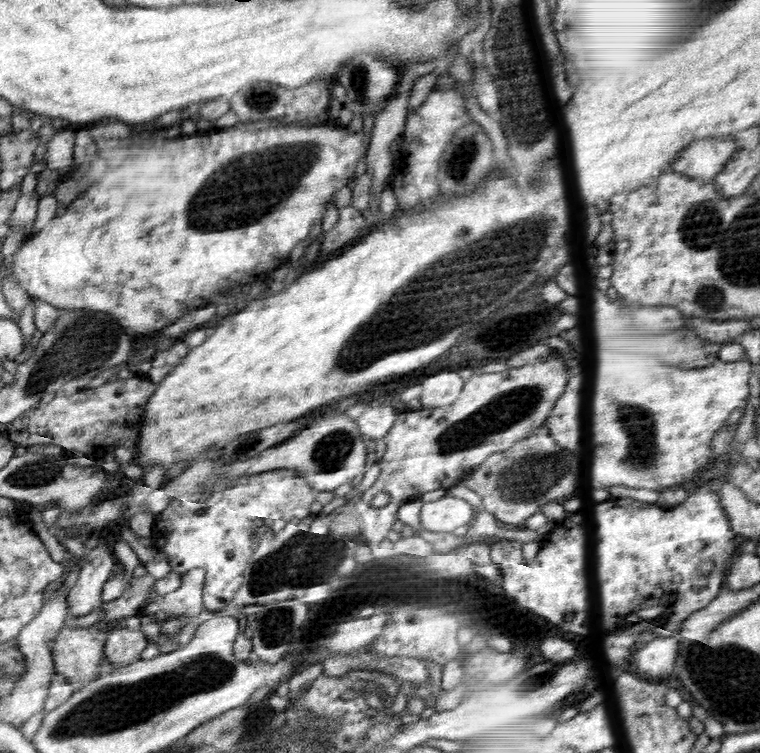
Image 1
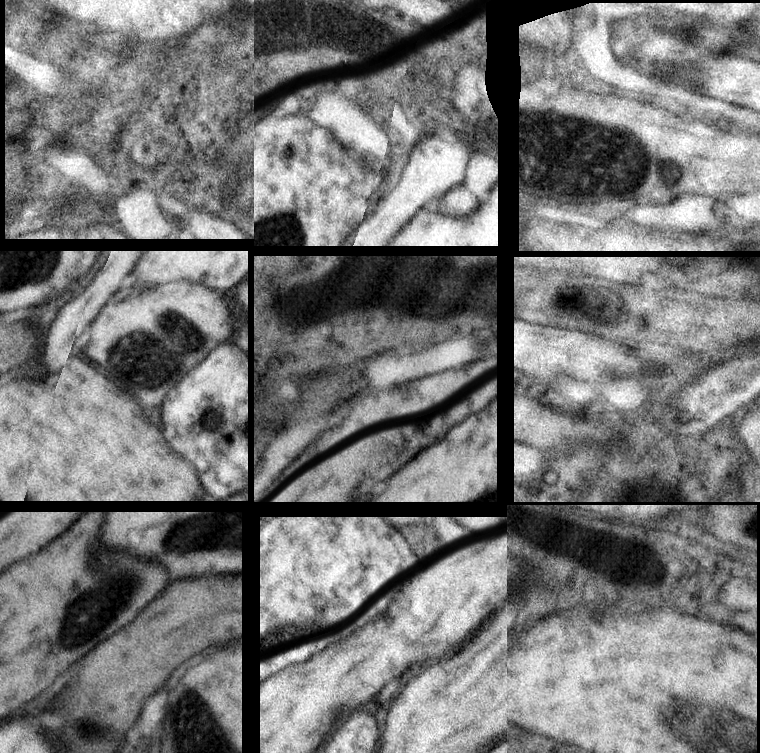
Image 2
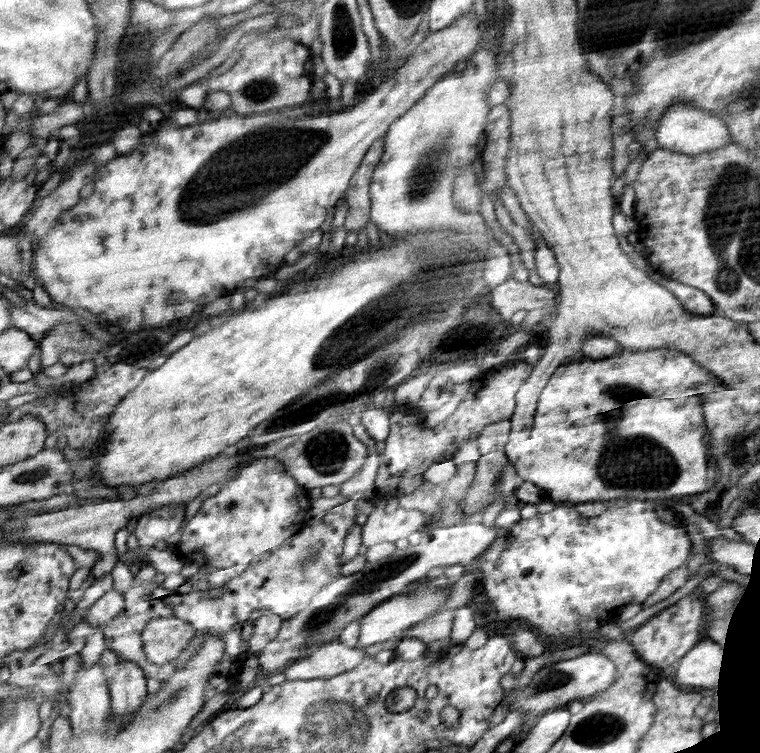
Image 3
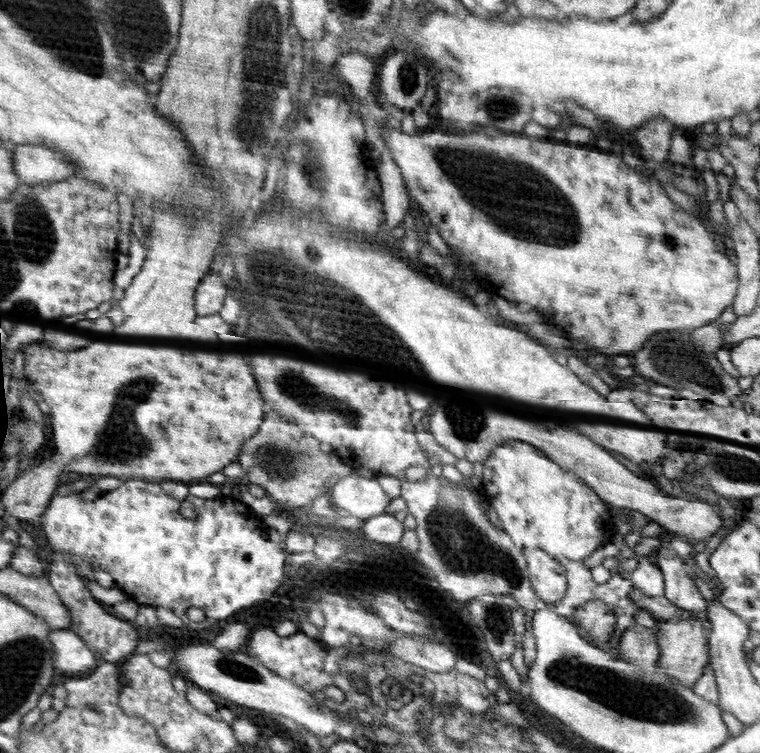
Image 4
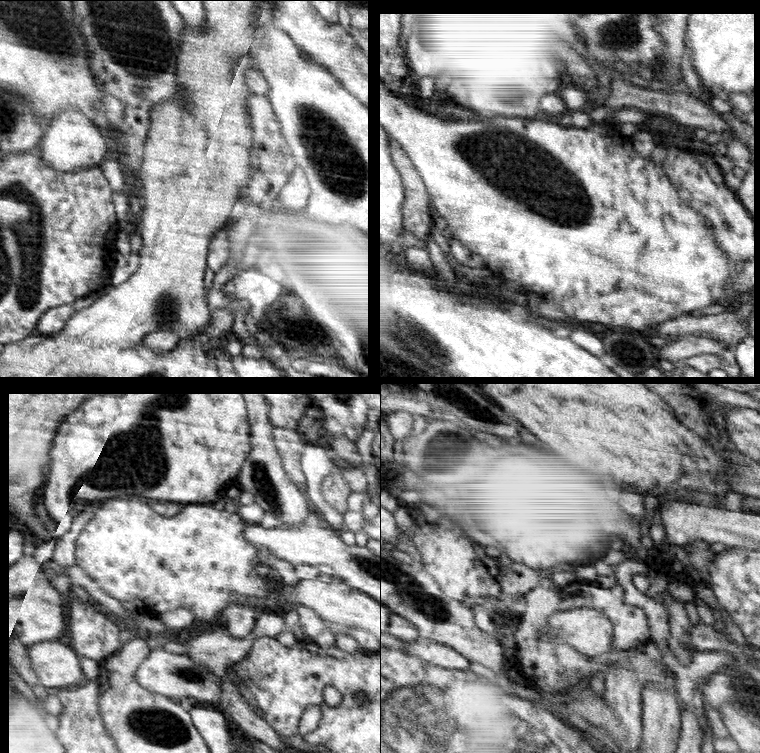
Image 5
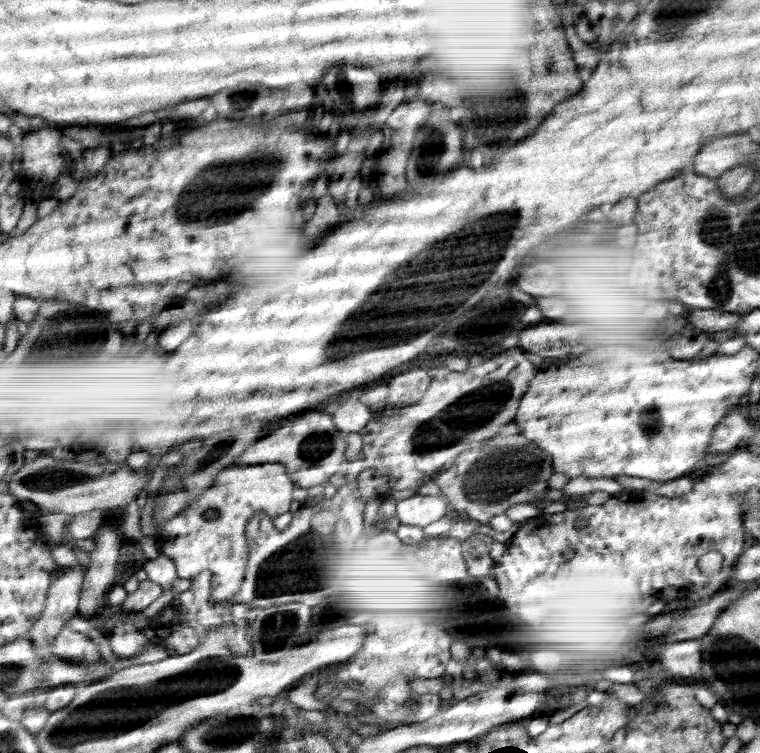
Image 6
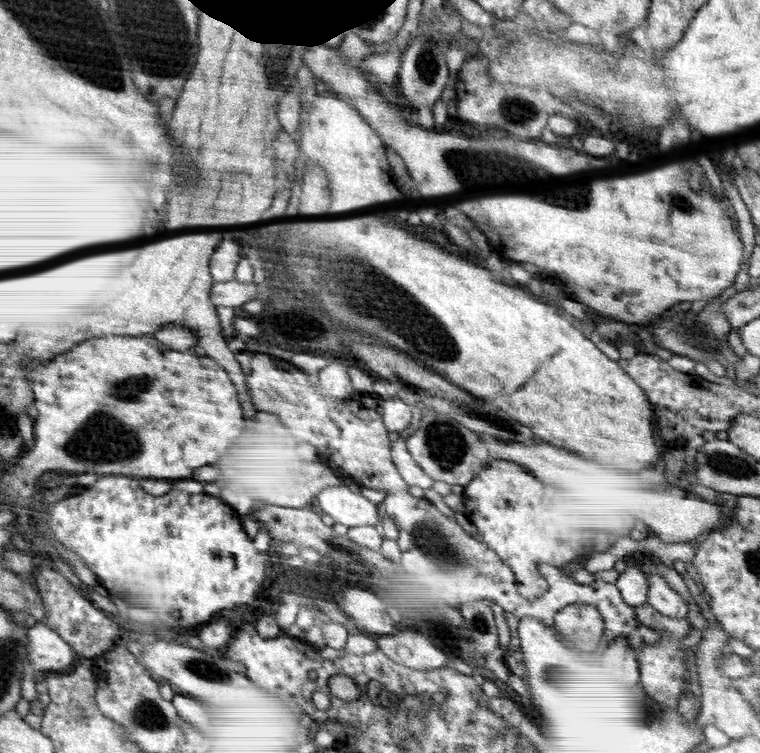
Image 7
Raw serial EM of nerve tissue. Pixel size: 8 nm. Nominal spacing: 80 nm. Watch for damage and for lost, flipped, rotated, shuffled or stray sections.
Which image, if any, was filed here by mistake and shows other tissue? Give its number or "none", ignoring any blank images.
2

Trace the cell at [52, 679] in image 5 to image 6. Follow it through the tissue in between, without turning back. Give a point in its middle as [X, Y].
[683, 658]

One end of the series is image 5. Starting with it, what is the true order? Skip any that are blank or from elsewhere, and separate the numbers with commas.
5, 3, 7, 4, 1, 6

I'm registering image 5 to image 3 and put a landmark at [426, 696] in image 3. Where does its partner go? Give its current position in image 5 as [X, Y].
[335, 694]

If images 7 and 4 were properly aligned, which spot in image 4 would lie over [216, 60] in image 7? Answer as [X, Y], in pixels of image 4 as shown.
[198, 49]

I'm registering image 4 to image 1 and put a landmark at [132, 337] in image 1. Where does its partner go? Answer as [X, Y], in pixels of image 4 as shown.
[628, 353]

